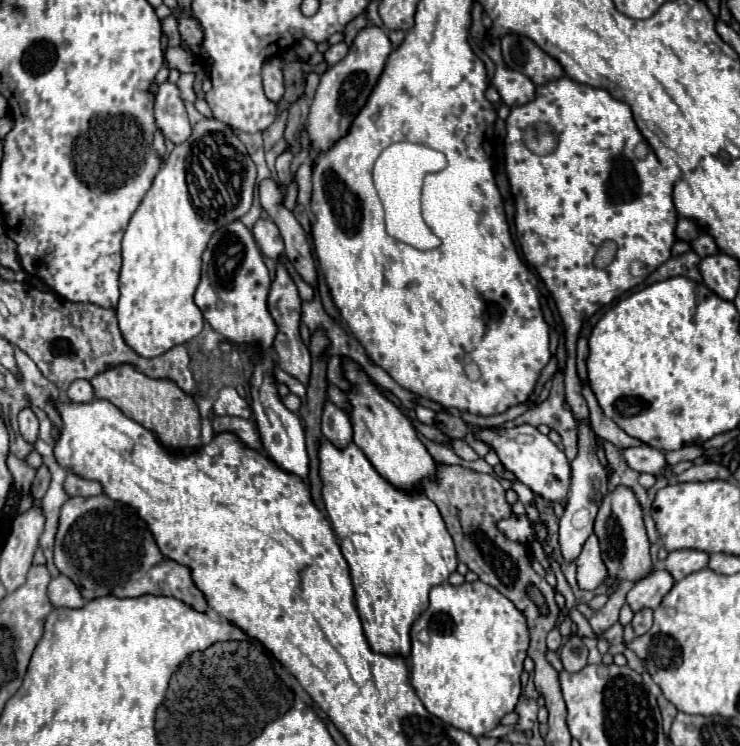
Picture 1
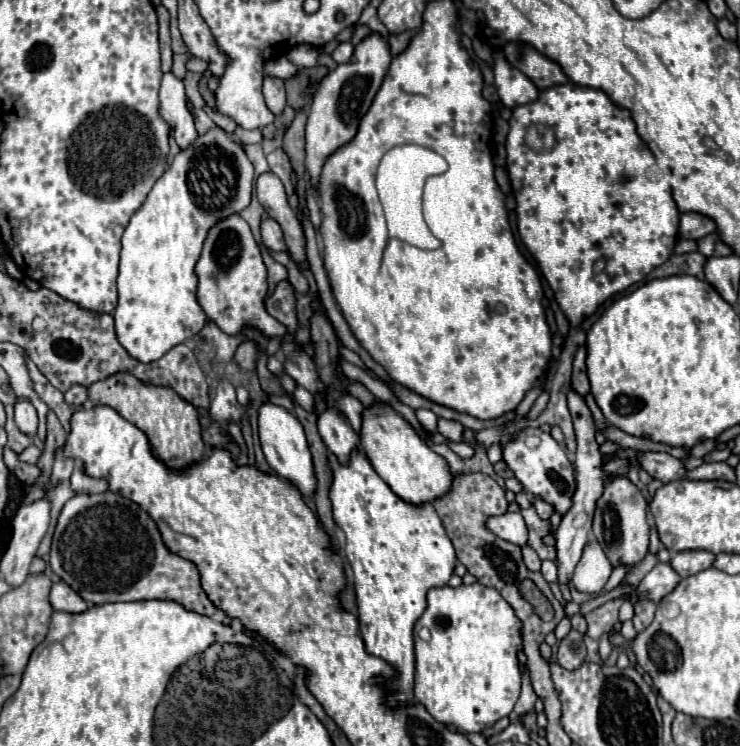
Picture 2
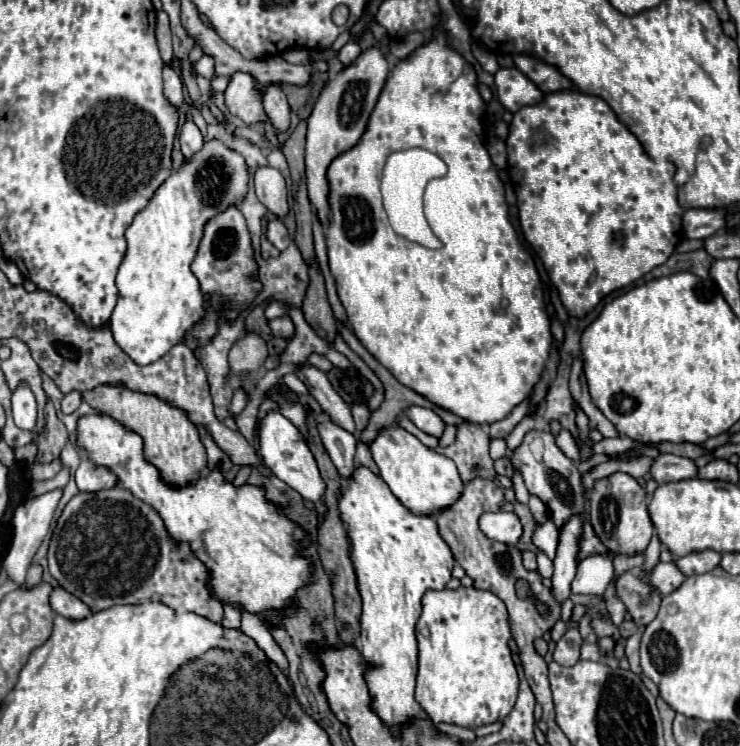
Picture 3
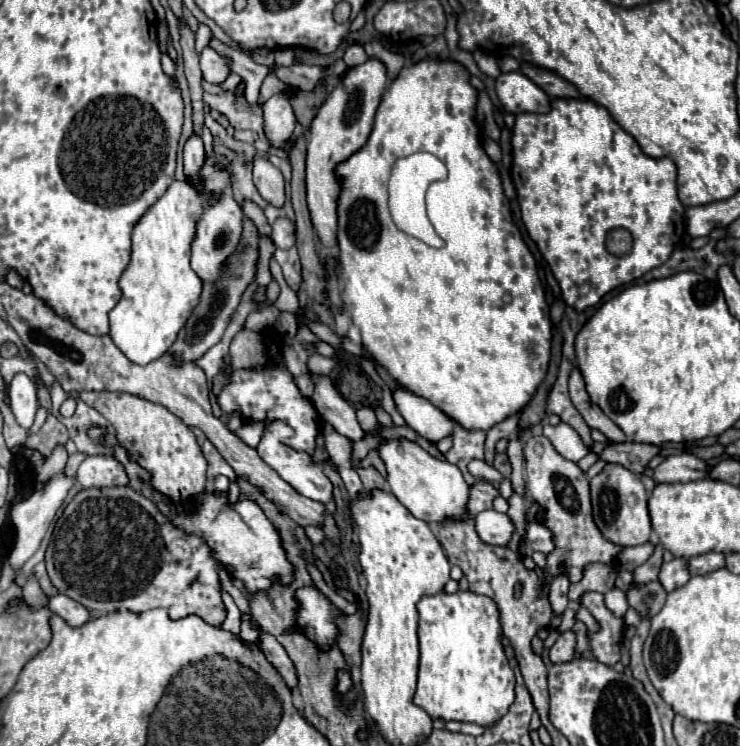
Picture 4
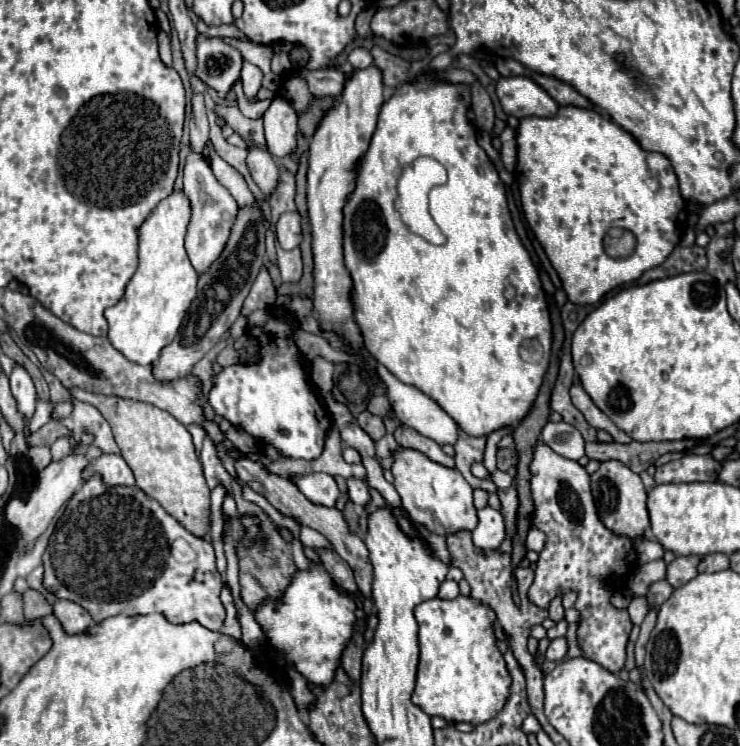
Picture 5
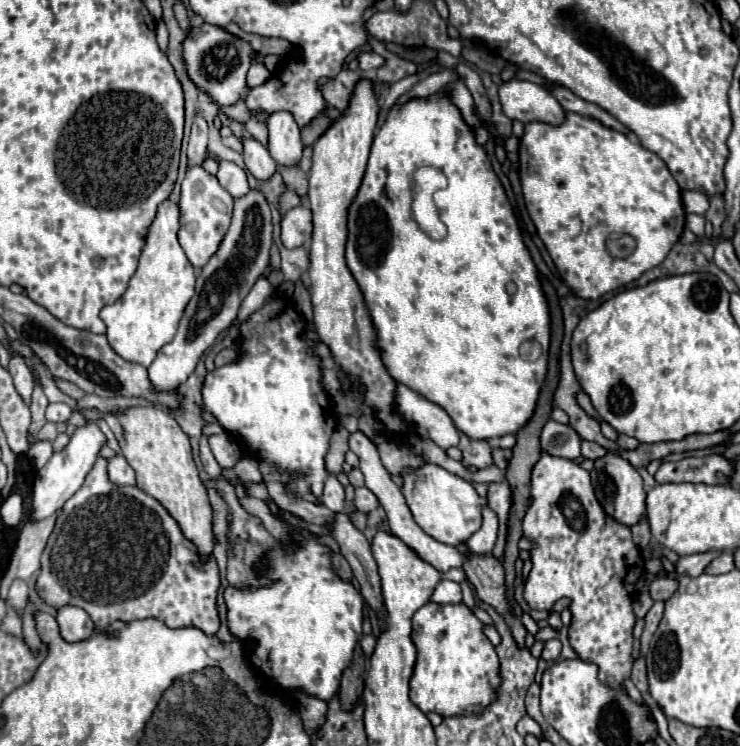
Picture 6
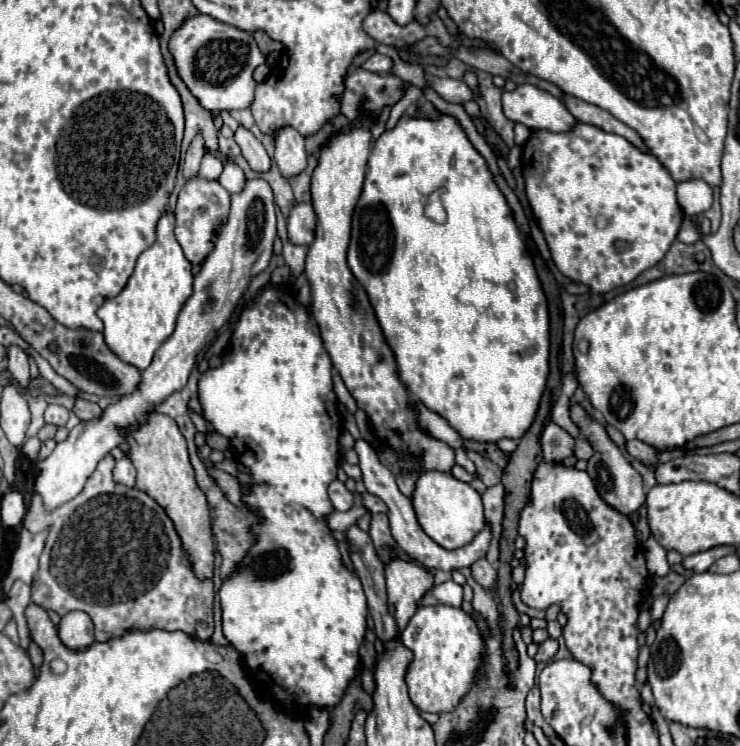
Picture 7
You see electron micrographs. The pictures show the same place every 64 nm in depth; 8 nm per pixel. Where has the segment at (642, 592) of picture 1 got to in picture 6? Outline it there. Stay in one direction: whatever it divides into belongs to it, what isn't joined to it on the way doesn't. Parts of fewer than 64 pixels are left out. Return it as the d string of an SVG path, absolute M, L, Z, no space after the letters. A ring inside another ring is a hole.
M712 550L712 552L704 552L704 554L690 554L690 556L682 556L676 564L678 574L684 576L700 576L704 572L704 568L716 558L720 556L720 552Z

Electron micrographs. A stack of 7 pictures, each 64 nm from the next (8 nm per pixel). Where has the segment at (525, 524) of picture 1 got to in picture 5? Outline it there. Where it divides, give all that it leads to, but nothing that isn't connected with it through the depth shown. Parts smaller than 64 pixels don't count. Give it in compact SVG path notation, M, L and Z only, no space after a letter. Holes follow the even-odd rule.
M490 506L478 510L478 526L472 532L472 542L480 550L496 550L504 540L502 514Z

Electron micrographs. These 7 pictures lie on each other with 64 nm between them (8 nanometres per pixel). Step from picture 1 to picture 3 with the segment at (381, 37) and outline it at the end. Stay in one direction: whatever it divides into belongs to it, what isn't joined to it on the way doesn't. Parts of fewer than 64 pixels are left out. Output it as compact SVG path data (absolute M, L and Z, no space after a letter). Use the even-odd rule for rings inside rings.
M378 48L362 52L350 66L346 66L320 94L310 118L308 118L308 140L306 140L306 180L308 180L308 198L316 210L318 220L324 224L328 220L328 178L326 170L330 162L342 152L358 144L366 132L368 118L378 102L378 96L388 78L388 60Z

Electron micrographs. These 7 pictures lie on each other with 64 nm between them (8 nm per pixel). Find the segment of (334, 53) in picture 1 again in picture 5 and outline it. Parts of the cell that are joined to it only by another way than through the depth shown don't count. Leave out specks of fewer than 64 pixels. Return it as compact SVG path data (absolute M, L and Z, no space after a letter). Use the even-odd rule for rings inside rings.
M354 48L354 50L350 52L348 60L350 60L350 64L352 64L356 70L368 68L368 66L374 64L374 56L372 56L368 50L364 50L364 48Z

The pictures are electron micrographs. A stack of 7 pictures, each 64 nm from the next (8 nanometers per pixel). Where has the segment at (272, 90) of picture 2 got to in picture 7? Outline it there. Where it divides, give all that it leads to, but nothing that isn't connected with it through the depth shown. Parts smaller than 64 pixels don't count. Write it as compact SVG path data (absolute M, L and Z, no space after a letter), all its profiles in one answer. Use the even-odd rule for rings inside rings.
M284 128L278 132L274 160L284 178L294 178L304 172L308 154L304 150L304 138L294 128Z

